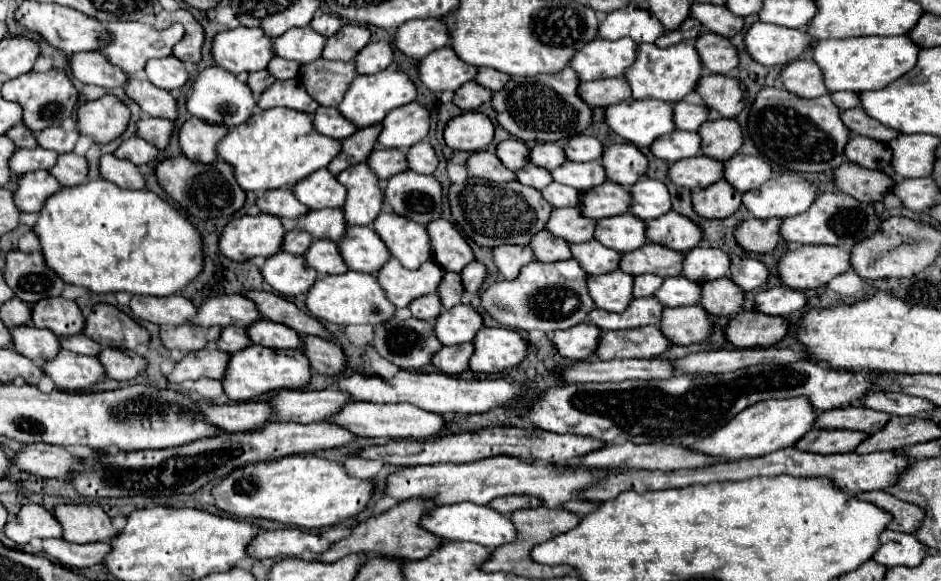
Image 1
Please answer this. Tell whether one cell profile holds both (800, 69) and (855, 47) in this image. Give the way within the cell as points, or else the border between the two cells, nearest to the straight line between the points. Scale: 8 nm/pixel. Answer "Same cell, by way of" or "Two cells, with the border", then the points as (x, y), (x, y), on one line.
Two cells, with the border (810, 58), (822, 70), (824, 83), (830, 93)

